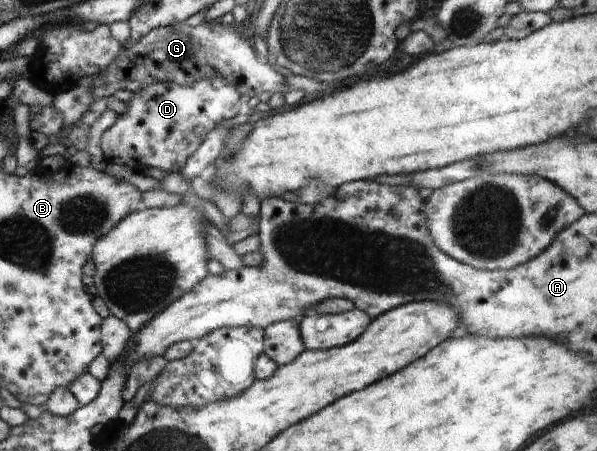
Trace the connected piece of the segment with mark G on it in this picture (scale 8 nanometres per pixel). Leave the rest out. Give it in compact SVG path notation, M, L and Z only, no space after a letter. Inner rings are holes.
M215 20L202 22L199 26L192 28L184 21L176 25L155 27L140 41L124 48L108 67L92 76L95 78L95 82L91 87L91 97L94 97L95 100L112 97L118 90L138 93L155 83L173 83L188 87L198 80L208 79L217 75L222 76L222 79L225 79L225 82L231 85L240 96L248 95L249 97L266 98L277 92L286 94L286 78L275 72L273 67L270 62L262 62L254 48L246 40L242 40L241 33L230 30L228 25L223 26L218 20Z

